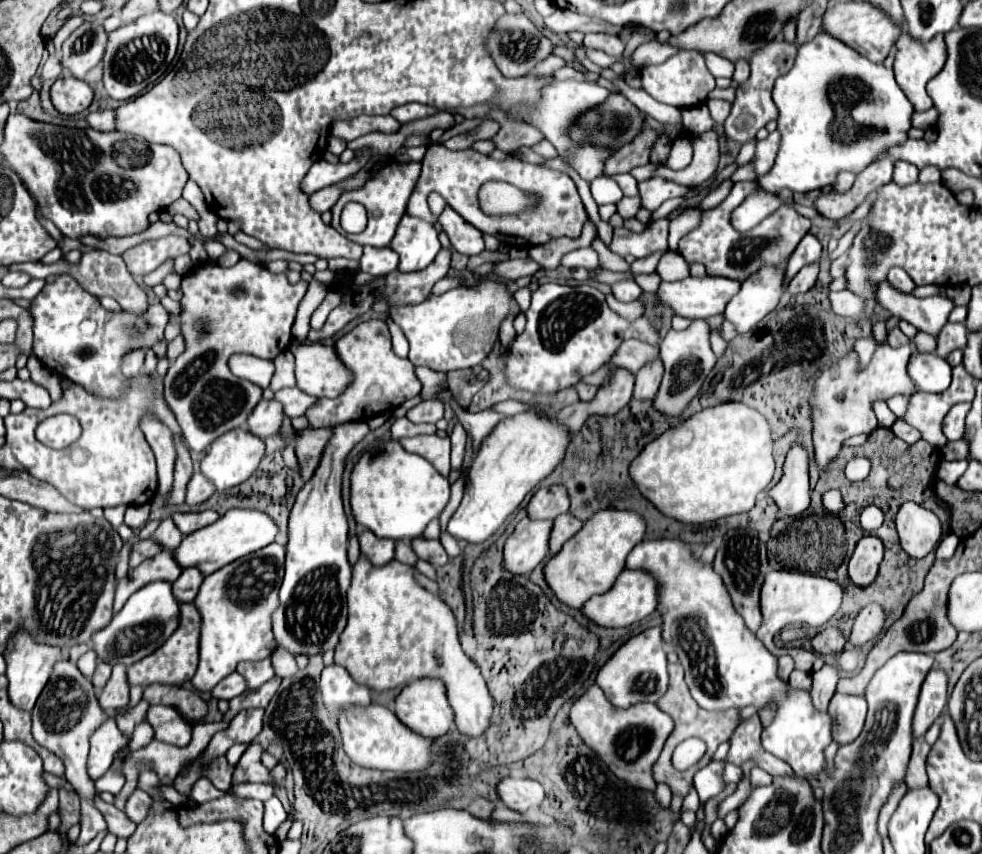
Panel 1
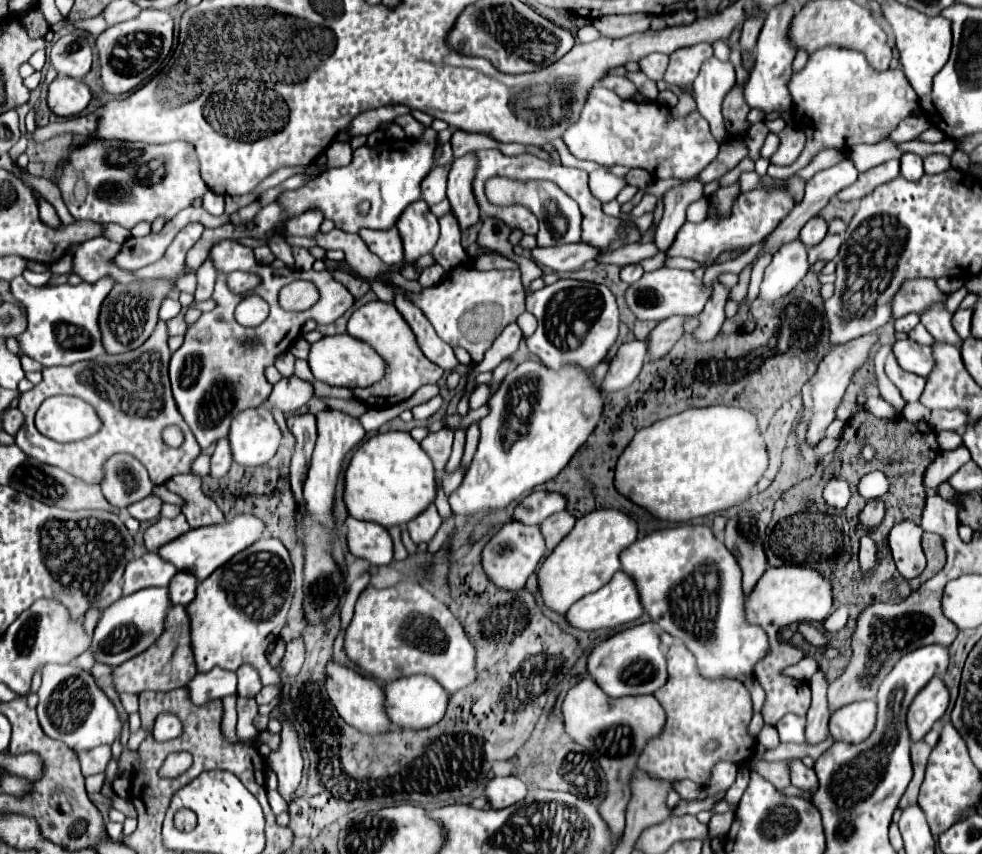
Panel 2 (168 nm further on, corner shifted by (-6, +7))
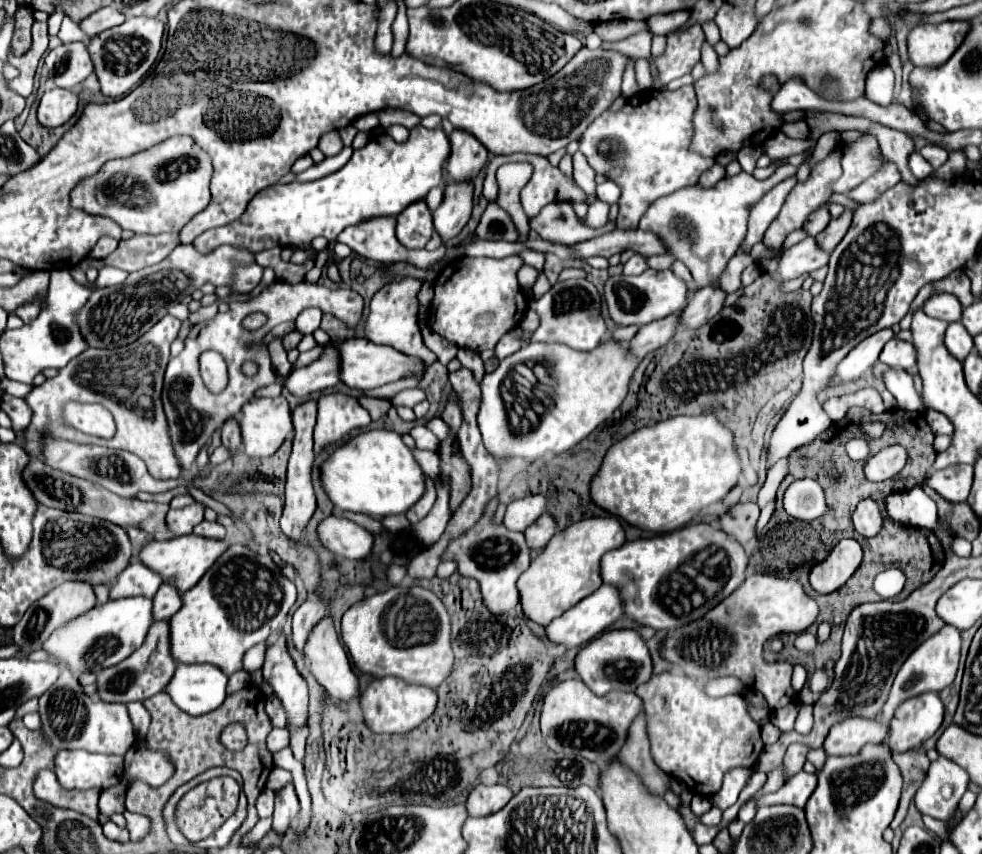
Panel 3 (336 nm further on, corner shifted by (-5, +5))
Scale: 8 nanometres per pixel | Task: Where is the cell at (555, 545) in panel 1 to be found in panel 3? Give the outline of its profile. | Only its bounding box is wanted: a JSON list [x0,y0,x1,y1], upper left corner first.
[525,513,557,553]

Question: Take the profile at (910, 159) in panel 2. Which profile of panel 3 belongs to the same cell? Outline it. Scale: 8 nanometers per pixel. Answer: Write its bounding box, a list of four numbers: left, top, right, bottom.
[909,153,933,181]

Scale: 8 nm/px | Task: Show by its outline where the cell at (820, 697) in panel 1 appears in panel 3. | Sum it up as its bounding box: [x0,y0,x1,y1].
[783,743,809,779]

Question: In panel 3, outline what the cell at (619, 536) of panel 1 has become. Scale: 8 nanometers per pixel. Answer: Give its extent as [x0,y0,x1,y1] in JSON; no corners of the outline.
[517,517,625,625]

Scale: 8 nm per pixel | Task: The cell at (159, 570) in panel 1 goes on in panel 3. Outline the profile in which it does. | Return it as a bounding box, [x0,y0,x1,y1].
[109,561,163,599]

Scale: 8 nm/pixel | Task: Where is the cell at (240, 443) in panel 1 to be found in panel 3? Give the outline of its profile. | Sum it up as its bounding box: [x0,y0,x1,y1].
[239,395,293,459]

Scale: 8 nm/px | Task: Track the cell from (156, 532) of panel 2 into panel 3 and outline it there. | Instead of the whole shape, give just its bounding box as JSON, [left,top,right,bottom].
[167,503,203,535]

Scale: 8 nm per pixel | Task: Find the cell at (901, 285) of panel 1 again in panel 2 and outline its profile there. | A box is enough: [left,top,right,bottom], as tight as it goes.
[892,279,946,319]

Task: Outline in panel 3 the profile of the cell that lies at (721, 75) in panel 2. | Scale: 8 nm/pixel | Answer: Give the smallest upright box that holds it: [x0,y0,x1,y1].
[701,43,719,73]

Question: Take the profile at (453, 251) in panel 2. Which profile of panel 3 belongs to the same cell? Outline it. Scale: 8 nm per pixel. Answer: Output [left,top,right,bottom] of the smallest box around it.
[433,183,473,243]

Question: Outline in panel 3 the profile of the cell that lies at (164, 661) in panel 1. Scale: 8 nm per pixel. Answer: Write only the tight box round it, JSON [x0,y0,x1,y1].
[97,621,175,703]

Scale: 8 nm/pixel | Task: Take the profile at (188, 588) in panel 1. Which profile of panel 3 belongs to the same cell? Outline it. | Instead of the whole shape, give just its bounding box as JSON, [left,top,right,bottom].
[153,583,181,619]

